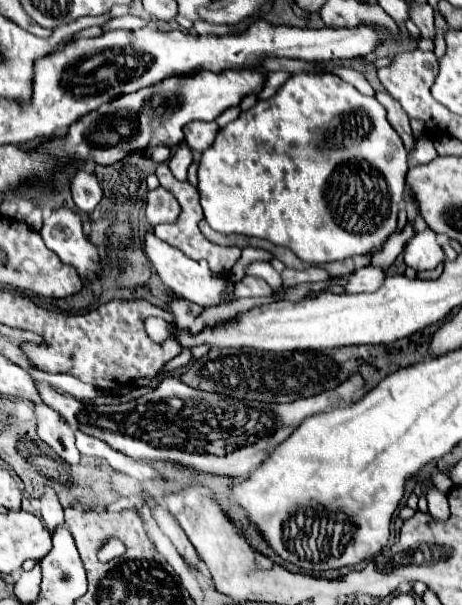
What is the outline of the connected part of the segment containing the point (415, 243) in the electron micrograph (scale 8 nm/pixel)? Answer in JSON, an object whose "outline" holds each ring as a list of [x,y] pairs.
{"outline":[[[431,229],[415,233],[405,247],[405,263],[407,267],[413,267],[415,271],[435,269],[443,259],[445,255]]]}

